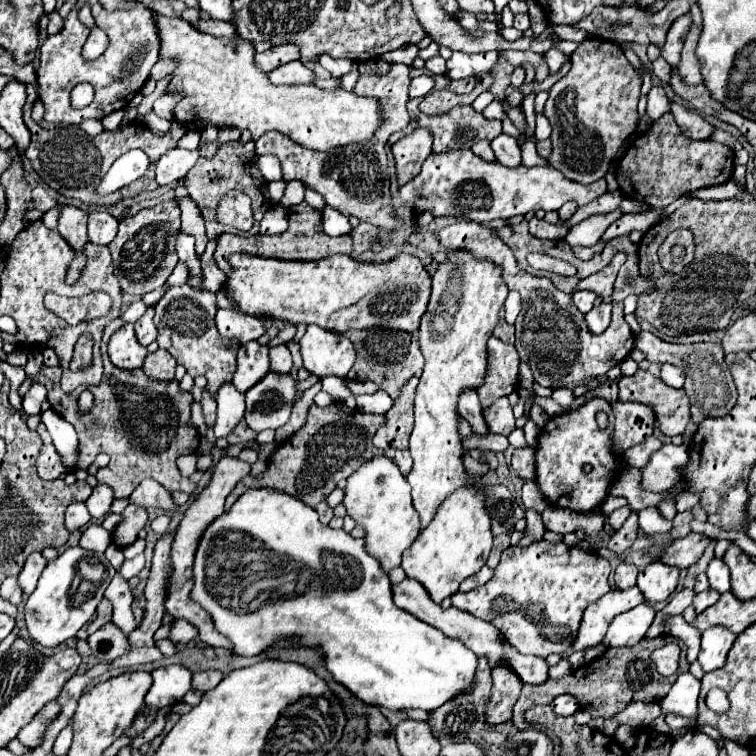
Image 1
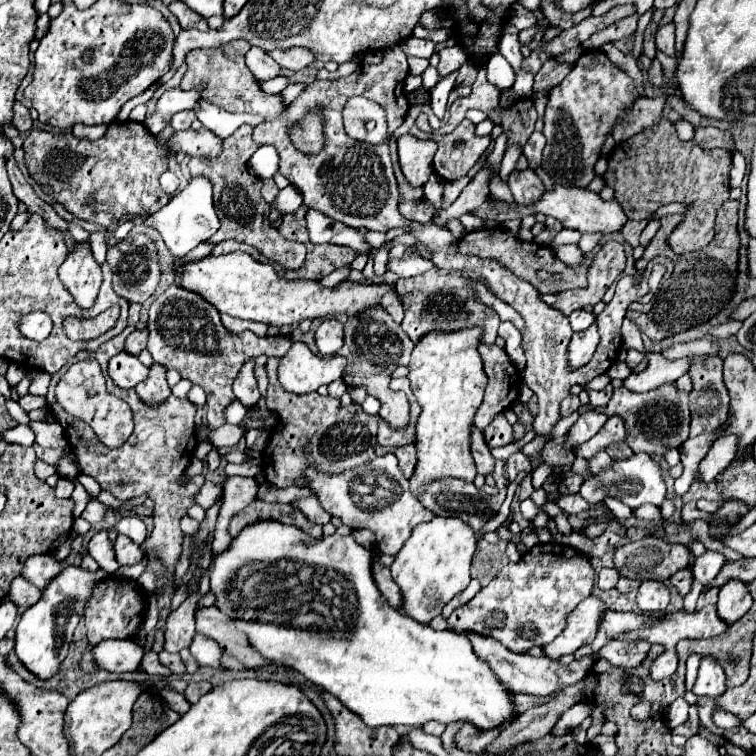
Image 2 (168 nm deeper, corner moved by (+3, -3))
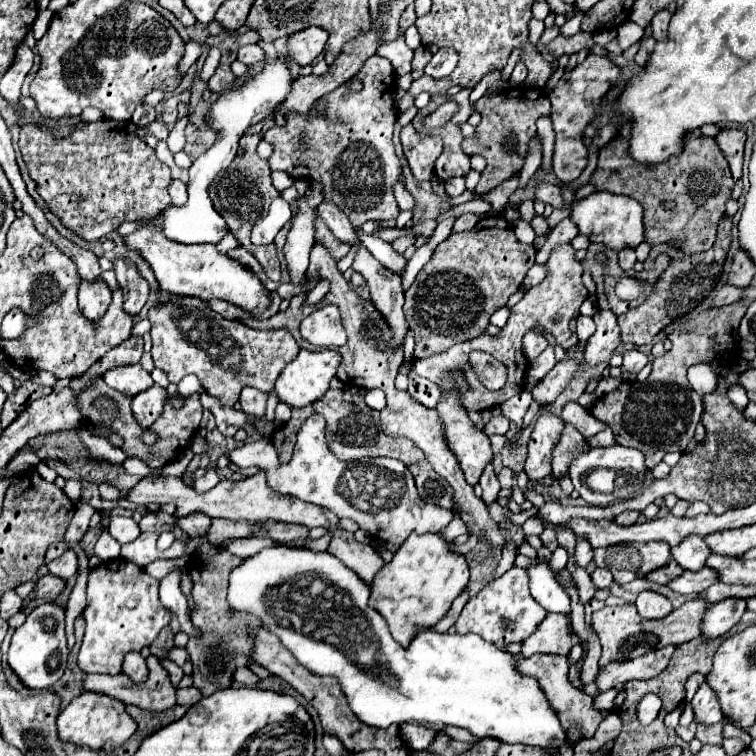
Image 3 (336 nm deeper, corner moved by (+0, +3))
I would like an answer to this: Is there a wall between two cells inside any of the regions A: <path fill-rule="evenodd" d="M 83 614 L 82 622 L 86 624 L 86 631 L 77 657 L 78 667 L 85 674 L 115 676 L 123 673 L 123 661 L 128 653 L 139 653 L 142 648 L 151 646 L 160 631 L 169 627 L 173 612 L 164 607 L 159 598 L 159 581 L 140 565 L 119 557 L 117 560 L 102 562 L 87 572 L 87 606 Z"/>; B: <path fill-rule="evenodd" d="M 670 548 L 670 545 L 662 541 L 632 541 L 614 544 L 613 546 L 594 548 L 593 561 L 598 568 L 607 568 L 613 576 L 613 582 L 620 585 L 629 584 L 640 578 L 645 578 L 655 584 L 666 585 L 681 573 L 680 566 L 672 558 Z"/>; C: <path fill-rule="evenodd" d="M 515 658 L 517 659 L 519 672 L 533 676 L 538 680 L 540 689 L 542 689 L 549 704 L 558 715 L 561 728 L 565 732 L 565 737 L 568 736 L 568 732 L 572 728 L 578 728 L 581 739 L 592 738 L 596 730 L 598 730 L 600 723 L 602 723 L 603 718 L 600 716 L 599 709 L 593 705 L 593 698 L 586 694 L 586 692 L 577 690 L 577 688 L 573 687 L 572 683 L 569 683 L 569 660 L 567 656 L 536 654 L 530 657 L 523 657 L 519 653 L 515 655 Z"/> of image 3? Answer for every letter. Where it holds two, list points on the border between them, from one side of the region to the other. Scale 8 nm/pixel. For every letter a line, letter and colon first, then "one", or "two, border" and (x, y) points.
A: one
B: two, border (672, 560), (659, 567), (655, 567), (645, 577)
C: one

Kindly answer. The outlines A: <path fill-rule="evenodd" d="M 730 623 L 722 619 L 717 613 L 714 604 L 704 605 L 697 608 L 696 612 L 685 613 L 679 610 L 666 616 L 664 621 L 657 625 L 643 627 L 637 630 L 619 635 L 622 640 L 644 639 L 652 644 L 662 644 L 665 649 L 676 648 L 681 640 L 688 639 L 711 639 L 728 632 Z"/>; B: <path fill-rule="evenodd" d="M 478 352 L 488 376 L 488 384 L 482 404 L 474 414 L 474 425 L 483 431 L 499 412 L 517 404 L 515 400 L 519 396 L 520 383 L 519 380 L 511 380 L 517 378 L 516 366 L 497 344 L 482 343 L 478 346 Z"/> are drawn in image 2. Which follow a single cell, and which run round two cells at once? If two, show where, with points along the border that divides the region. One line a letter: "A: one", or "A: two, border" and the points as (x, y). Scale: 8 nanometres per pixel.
A: one
B: one

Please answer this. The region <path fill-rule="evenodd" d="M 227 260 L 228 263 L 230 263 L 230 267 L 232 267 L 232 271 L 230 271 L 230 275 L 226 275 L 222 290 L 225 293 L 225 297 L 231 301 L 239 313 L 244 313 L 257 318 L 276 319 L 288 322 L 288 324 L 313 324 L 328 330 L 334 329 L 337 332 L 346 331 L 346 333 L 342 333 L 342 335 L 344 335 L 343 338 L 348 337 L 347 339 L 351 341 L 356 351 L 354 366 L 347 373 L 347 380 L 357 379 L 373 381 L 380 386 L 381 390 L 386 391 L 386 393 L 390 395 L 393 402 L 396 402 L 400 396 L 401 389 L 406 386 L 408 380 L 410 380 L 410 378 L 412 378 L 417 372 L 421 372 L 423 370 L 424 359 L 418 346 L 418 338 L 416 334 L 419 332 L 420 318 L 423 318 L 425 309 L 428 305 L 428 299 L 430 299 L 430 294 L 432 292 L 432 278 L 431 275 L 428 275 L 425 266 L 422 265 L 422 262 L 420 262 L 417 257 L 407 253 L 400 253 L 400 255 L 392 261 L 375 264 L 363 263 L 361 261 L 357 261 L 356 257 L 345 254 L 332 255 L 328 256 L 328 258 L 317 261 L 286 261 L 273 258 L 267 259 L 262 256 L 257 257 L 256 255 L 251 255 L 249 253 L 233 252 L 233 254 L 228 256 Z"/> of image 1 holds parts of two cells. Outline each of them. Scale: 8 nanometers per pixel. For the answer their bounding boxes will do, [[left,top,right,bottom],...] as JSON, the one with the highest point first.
[[222,252,432,333],[342,327,424,402]]

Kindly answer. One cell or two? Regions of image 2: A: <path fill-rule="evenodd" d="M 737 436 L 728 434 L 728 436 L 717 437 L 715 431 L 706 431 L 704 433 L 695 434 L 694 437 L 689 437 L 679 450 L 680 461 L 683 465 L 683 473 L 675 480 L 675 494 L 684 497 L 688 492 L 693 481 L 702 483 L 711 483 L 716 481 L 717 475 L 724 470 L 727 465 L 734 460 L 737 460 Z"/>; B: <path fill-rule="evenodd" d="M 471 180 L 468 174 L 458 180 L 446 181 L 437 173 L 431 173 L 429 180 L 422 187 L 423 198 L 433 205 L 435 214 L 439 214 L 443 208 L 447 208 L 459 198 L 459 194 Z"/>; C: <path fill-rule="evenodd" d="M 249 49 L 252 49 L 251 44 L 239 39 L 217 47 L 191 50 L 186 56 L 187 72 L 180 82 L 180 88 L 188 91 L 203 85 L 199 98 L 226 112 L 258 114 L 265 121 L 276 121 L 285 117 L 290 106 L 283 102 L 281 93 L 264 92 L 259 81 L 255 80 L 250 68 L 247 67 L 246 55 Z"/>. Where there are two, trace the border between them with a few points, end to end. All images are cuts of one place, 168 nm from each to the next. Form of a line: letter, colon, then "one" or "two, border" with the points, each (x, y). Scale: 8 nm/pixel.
A: two, border (717, 437), (712, 442), (708, 452), (698, 463), (694, 477), (695, 480)
B: two, border (446, 181), (442, 189), (442, 203), (435, 209)
C: one

